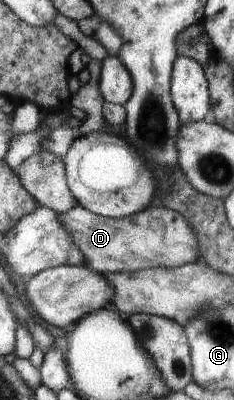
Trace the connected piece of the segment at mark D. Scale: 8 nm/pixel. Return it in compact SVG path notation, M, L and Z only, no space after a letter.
M77 204L57 217L85 258L82 266L95 273L104 275L111 272L132 272L153 266L174 268L200 259L200 246L197 245L192 226L180 213L164 209L164 205L160 209L145 208L133 216L106 218Z

